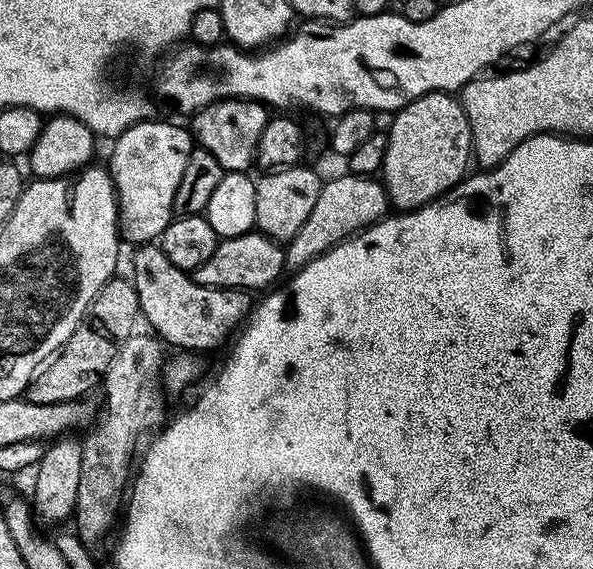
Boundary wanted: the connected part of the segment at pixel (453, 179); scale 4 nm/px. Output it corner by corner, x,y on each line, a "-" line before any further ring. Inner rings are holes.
431,91
429,95
418,97
395,112
392,128
387,128
388,144
382,168
382,182
388,193
388,202
397,212
407,213
424,207
452,190
461,179
469,174
468,159
473,158
472,134
464,106
455,94
446,91

